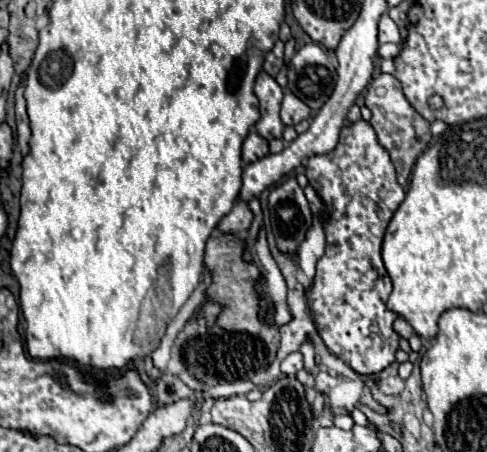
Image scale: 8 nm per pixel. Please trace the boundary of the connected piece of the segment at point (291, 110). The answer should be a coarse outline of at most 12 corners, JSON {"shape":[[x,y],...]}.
{"shape":[[285,92],[281,120],[295,126],[309,118],[311,110],[295,94]]}

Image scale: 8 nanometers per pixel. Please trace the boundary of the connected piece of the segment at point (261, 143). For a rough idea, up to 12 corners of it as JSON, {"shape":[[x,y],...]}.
{"shape":[[251,132],[243,142],[243,162],[269,154],[267,140]]}

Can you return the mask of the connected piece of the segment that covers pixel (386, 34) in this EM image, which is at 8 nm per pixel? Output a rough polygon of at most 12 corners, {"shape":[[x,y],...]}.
{"shape":[[387,14],[379,22],[379,42],[399,42],[397,24]]}

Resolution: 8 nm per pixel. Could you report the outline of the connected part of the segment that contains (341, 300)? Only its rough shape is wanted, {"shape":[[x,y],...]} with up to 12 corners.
{"shape":[[367,122],[305,176],[331,210],[307,304],[357,374],[399,350],[381,242],[405,192]]}

